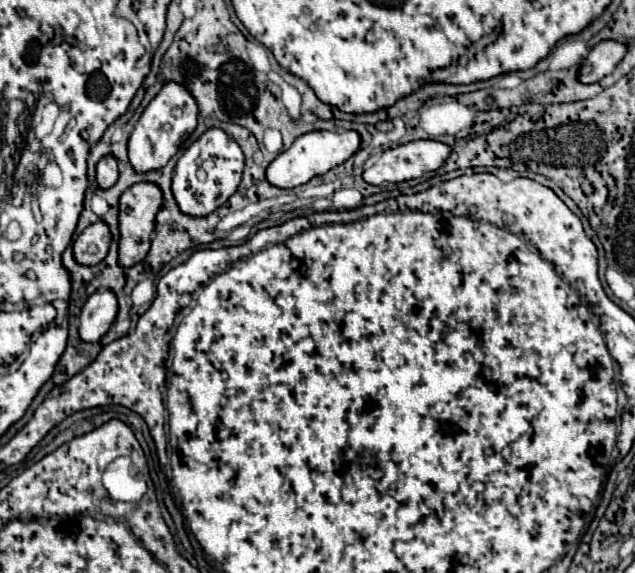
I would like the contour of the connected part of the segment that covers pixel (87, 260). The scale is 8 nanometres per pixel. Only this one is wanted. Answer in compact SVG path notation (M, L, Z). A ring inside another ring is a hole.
M98 220L94 224L90 224L74 242L74 258L80 264L92 266L98 264L106 258L108 246L112 242L112 234L110 228L106 226L106 222Z

